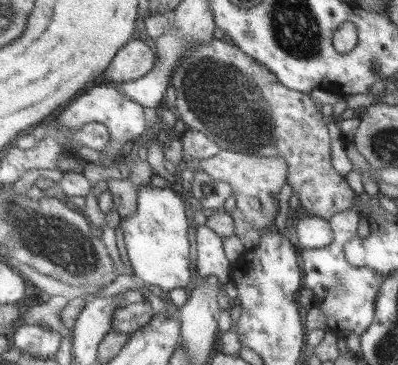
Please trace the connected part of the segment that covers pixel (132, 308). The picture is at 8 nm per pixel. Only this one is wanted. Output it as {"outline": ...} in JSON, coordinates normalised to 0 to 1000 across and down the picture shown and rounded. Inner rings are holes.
{"outline":[[[374,825],[329,830],[286,855],[279,907],[334,918],[334,912],[369,893],[389,866]]]}

